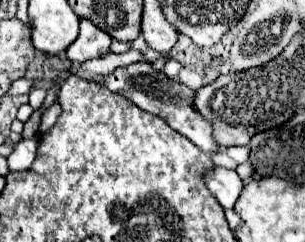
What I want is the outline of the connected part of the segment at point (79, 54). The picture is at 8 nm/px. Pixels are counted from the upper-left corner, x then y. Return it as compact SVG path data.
M82 21L80 35L66 49L66 57L72 63L84 63L94 57L104 57L110 49L110 43L112 43L112 37L108 37L108 33L104 33L102 29L96 29L96 25L92 25L90 21Z

